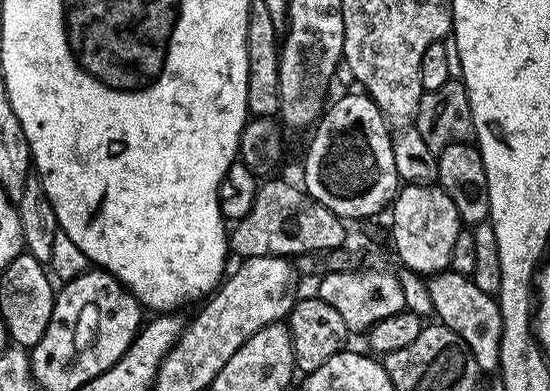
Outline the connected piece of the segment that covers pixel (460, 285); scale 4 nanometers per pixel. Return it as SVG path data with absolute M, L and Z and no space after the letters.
M442 270L432 275L429 282L429 302L437 313L436 321L440 325L451 328L455 336L459 336L471 348L477 361L478 371L496 371L501 365L501 308L494 295L475 288L472 277L454 270Z

